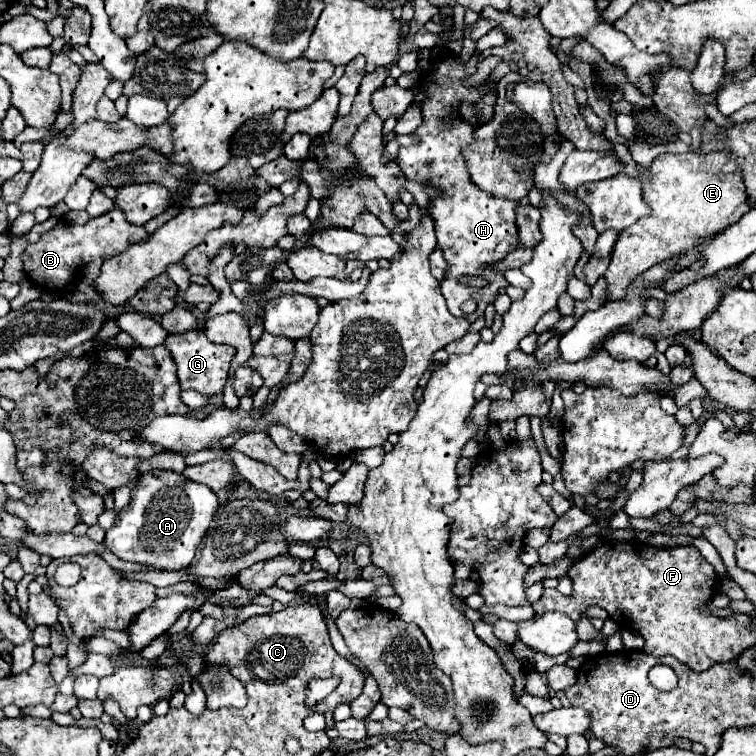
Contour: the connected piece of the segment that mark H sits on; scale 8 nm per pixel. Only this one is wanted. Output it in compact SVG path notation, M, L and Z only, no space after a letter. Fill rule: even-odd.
M457 56L441 58L429 66L427 74L423 76L427 92L427 100L421 106L423 124L413 132L417 142L399 150L397 164L409 180L423 184L425 180L435 180L435 184L441 188L441 194L431 198L429 204L429 214L435 222L437 246L443 250L443 256L449 262L447 276L441 282L441 292L451 312L461 310L461 304L467 298L475 298L477 310L469 314L469 322L473 322L485 312L485 306L495 300L497 290L509 286L503 274L493 272L487 268L487 264L503 260L509 252L513 252L519 244L519 236L515 226L517 202L479 190L479 186L475 186L471 180L463 158L463 148L475 142L475 130L479 124L483 124L483 114L479 110L481 98L491 92L497 94L497 82L493 80L493 74L489 74L479 86L467 86L467 78L465 62ZM463 276L479 276L487 282L487 286L471 288L461 280Z

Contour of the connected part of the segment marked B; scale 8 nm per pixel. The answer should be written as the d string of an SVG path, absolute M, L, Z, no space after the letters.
M113 208L103 216L89 218L87 224L71 224L67 220L59 220L55 228L41 234L41 238L33 244L27 244L27 248L21 254L25 274L31 282L37 286L51 290L51 288L63 288L67 282L71 282L87 264L91 264L97 258L111 258L123 254L131 244L139 244L147 240L151 234L143 226L135 226L127 222L123 210Z

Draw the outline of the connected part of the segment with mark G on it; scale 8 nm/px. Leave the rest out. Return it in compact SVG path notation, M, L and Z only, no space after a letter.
M201 328L187 330L183 334L169 334L163 346L171 352L177 364L177 376L179 376L181 390L197 390L203 396L215 396L221 392L221 388L227 382L227 370L235 354L235 348L227 344L213 344Z

